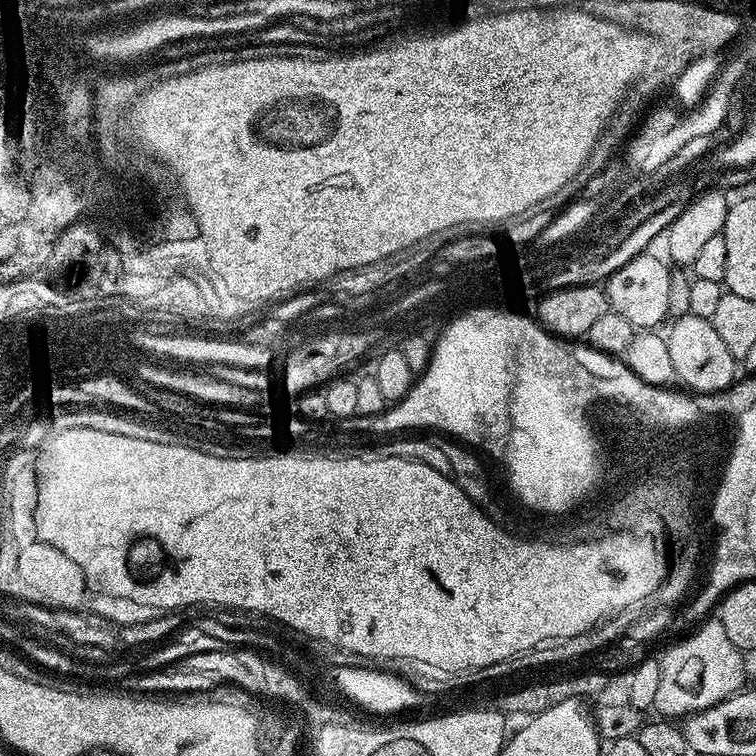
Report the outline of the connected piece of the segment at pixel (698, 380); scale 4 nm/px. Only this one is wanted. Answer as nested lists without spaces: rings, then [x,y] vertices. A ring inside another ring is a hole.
[[[689,314],[677,316],[671,323],[672,329],[666,332],[666,339],[671,361],[674,362],[677,381],[693,393],[722,391],[730,387],[738,376],[738,362],[734,354],[726,350],[718,330],[714,330],[712,321]]]

